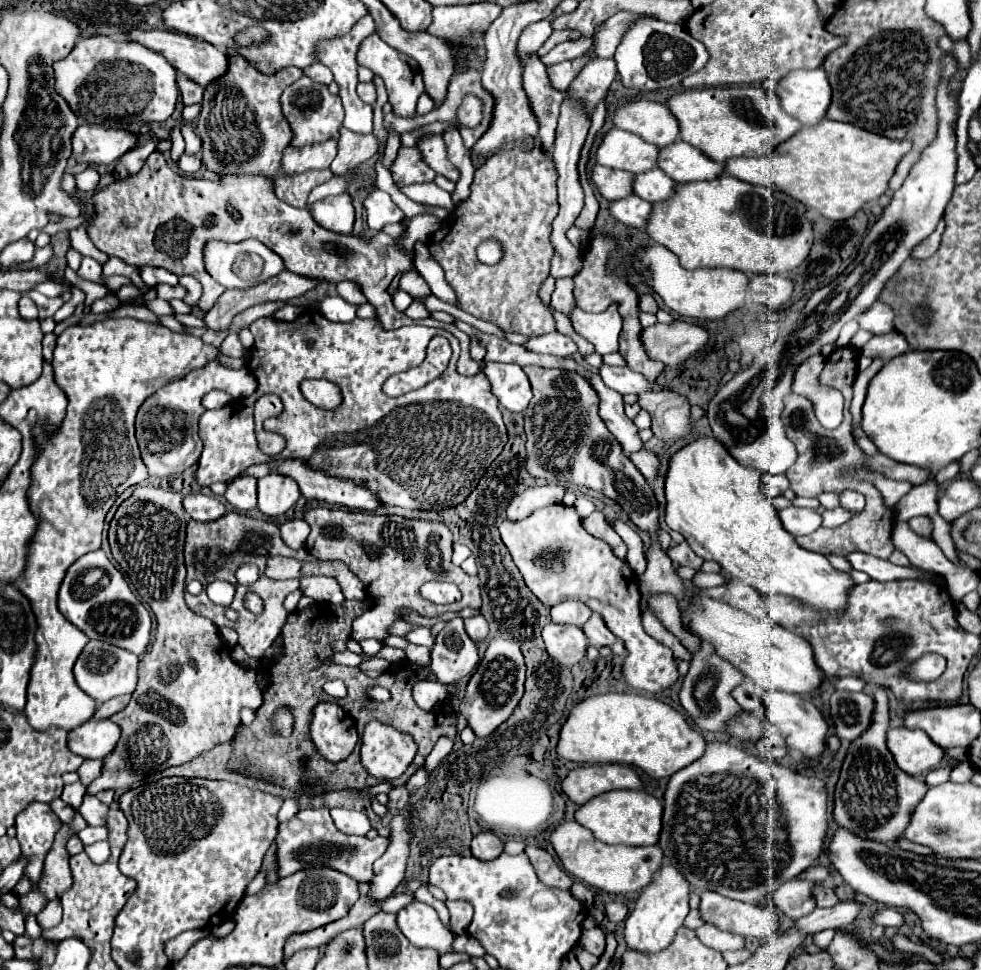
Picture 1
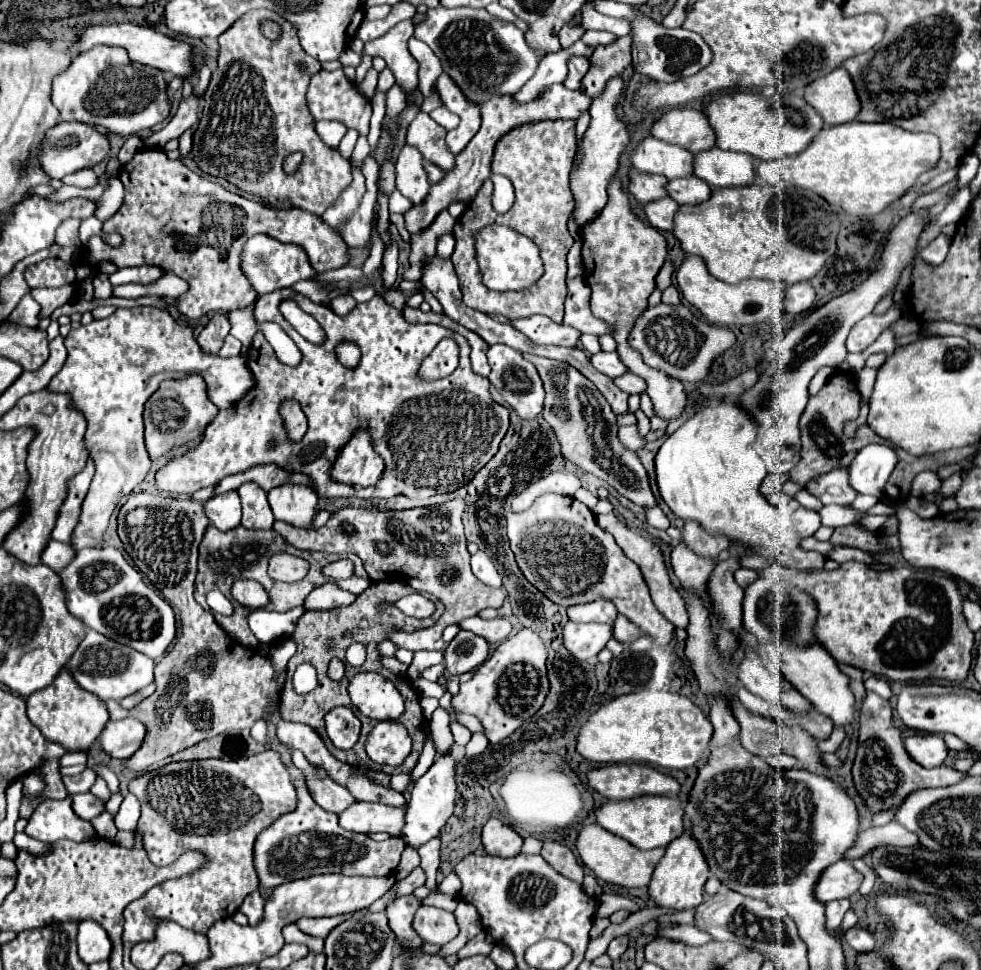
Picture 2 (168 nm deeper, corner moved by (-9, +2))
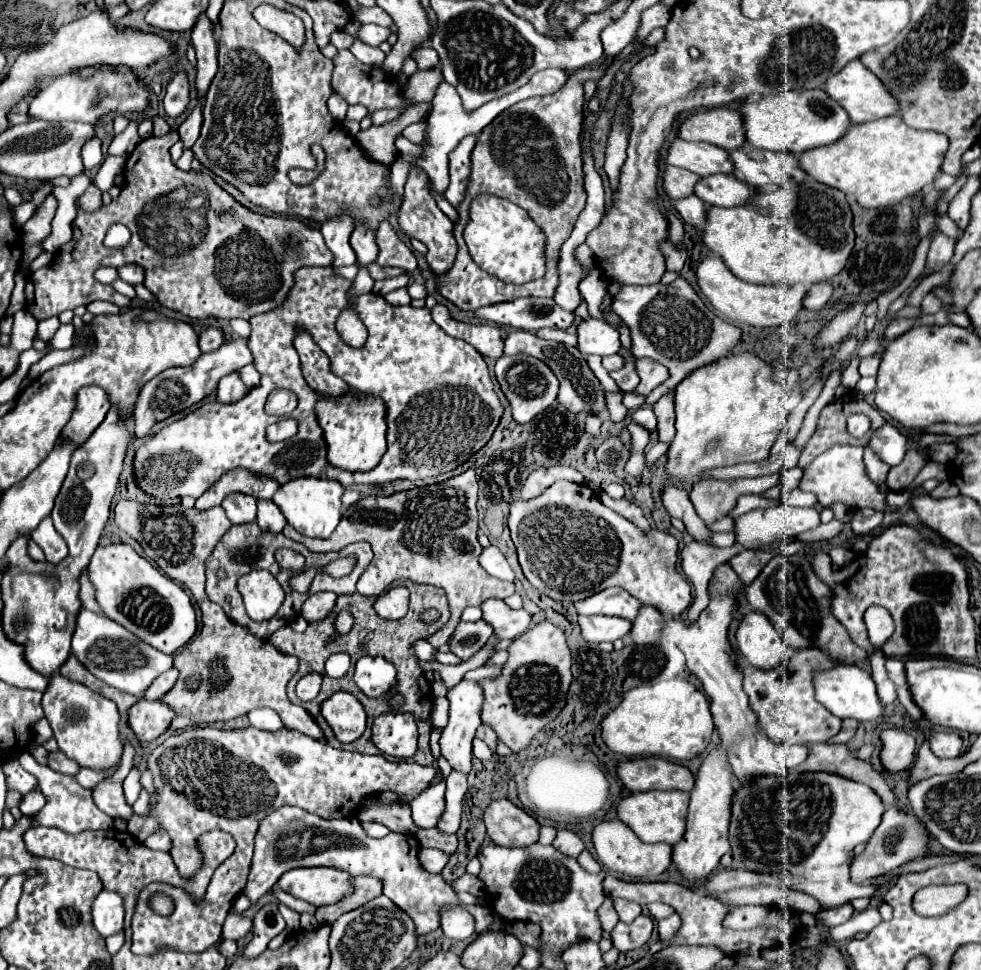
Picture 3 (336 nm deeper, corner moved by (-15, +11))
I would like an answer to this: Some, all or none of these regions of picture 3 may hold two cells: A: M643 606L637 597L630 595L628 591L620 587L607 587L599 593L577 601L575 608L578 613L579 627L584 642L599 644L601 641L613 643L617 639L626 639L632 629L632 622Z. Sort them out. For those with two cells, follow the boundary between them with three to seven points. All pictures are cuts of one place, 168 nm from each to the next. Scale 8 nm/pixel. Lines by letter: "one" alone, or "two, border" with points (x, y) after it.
A: two, border (579, 616), (607, 614), (622, 616), (631, 622)

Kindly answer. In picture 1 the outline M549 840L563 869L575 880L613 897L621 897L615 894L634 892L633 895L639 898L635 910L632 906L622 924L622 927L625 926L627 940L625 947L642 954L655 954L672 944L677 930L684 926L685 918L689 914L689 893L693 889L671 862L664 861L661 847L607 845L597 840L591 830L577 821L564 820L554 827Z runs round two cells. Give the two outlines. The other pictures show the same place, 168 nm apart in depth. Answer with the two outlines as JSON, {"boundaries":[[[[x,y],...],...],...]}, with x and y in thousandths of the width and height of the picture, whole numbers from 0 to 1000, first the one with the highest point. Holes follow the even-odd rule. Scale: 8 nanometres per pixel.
{"boundaries":[[[[574,845],[565,853],[560,866],[574,896],[582,904],[625,925],[633,925],[627,922],[637,922],[637,920],[646,920],[645,923],[653,921],[677,890],[677,881],[671,871],[652,873],[619,871],[609,866],[602,856],[588,846]]],[[[677,888],[675,894],[666,902],[664,909],[648,923],[651,928],[647,932],[647,938],[644,934],[634,953],[634,956],[637,955],[637,969],[639,969],[636,975],[652,980],[654,984],[668,984],[681,977],[690,959],[697,955],[698,946],[702,942],[704,919],[706,919],[705,914],[694,899],[686,894],[684,889]]]]}

